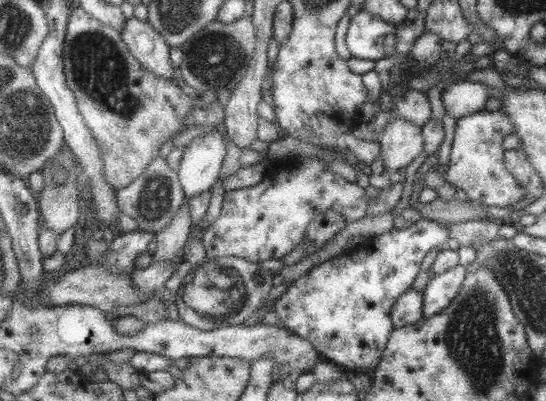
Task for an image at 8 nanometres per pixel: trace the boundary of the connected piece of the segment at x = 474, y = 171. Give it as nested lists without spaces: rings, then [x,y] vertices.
[[[481,109],[479,112],[472,113],[471,115],[464,115],[463,117],[457,118],[454,127],[454,136],[452,139],[452,143],[450,145],[450,158],[449,158],[449,166],[447,166],[447,170],[444,172],[440,172],[438,169],[438,163],[434,163],[432,168],[436,167],[438,173],[440,173],[445,181],[449,183],[450,186],[454,187],[456,190],[461,189],[461,191],[465,192],[465,199],[471,200],[472,202],[484,203],[486,206],[493,205],[495,207],[507,207],[509,208],[513,203],[517,203],[517,201],[521,201],[524,197],[526,197],[526,191],[514,180],[514,177],[505,169],[503,165],[504,162],[504,149],[501,145],[503,138],[510,133],[514,133],[512,130],[512,121],[504,114],[504,111],[486,111]]]

